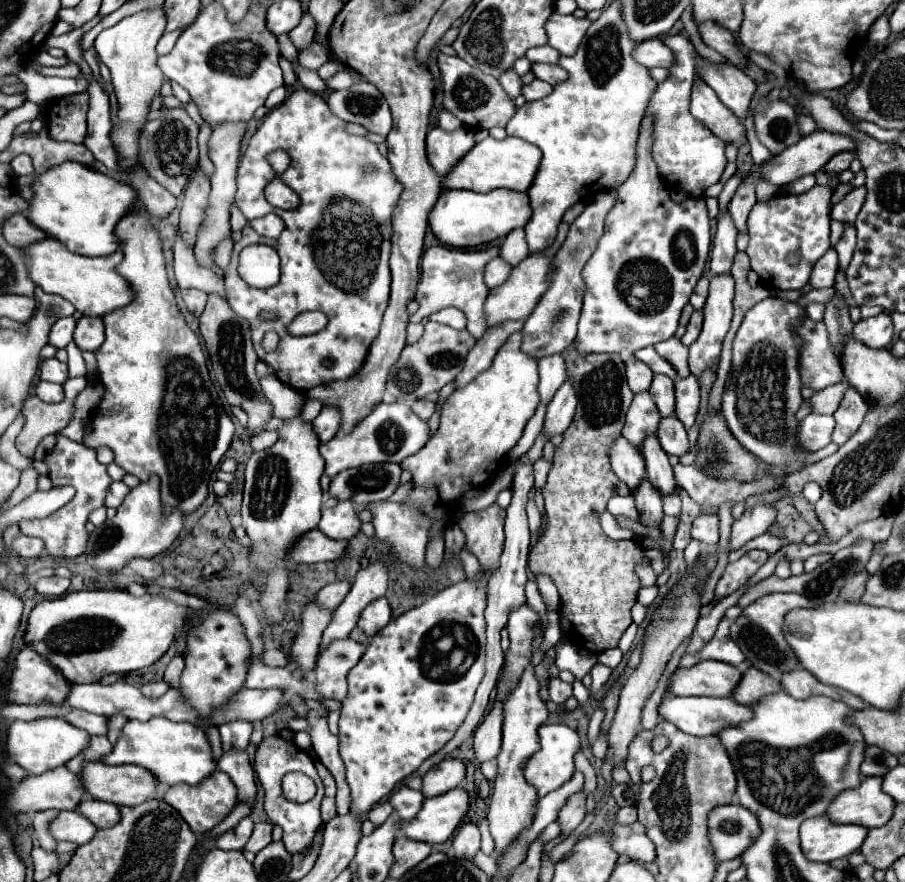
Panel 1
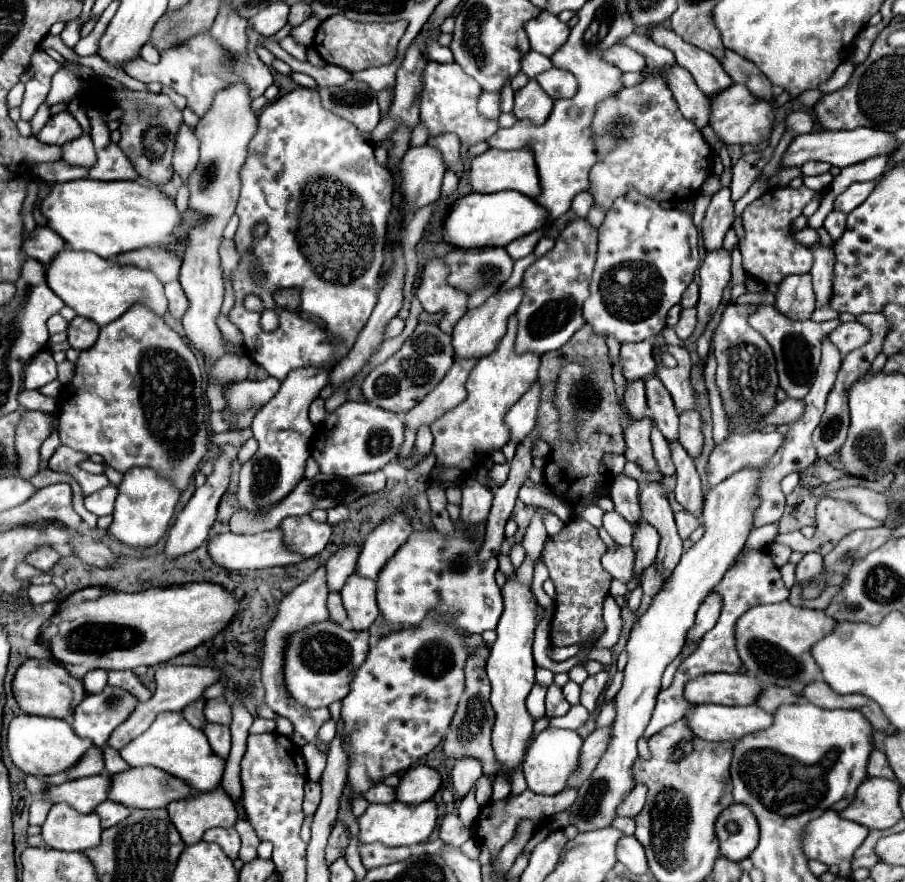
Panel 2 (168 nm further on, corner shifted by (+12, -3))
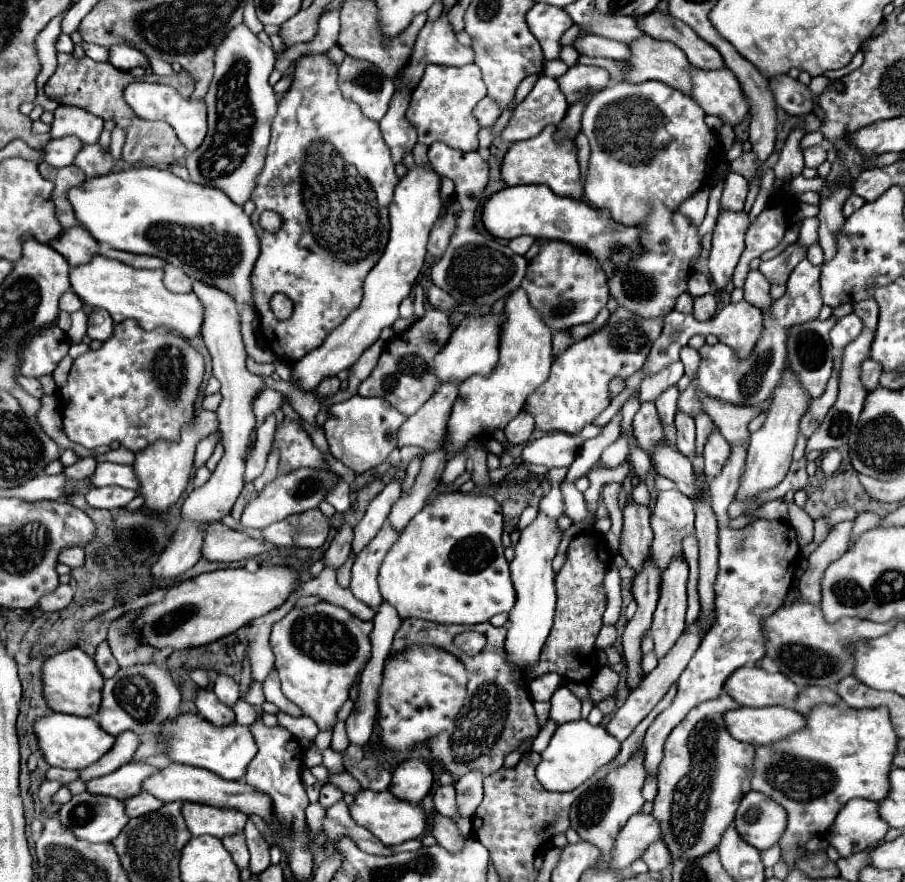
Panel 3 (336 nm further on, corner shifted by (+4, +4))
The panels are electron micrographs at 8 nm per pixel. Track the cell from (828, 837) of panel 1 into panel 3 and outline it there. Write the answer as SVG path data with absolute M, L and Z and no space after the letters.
M866 799L848 801L834 823L828 829L828 843L838 851L840 857L876 847L884 839L888 825L880 819L876 803Z

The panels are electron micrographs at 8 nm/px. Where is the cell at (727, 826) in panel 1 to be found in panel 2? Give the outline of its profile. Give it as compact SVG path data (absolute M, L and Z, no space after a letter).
M732 804L718 816L716 836L720 842L720 854L728 860L740 862L758 846L760 826L746 804Z

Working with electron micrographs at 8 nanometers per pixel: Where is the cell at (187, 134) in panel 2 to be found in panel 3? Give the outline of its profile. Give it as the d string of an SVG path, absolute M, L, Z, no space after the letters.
M136 81L130 83L124 89L124 99L126 103L134 109L134 113L142 119L148 121L166 121L174 127L180 143L192 153L194 149L198 149L206 137L206 105L204 101L192 101L192 99L184 99L174 87L170 85L158 85L158 83L146 83L146 81Z

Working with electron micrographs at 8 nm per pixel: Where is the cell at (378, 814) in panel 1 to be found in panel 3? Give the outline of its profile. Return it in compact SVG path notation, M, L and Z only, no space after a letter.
M344 771L344 773L340 773L340 775L330 773L330 779L328 779L328 781L332 781L332 783L338 785L344 793L350 793L350 795L356 795L356 793L362 791L360 783L358 783L358 781L356 781L348 771Z

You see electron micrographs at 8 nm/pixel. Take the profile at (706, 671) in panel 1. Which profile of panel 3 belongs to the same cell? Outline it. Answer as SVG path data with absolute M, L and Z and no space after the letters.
M740 667L724 683L724 693L746 707L792 707L798 687L782 673L768 673L762 667Z

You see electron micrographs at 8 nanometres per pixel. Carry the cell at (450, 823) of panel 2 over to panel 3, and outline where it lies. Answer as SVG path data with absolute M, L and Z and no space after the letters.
M440 785L434 791L434 807L440 815L456 819L456 797L454 797L454 785Z

